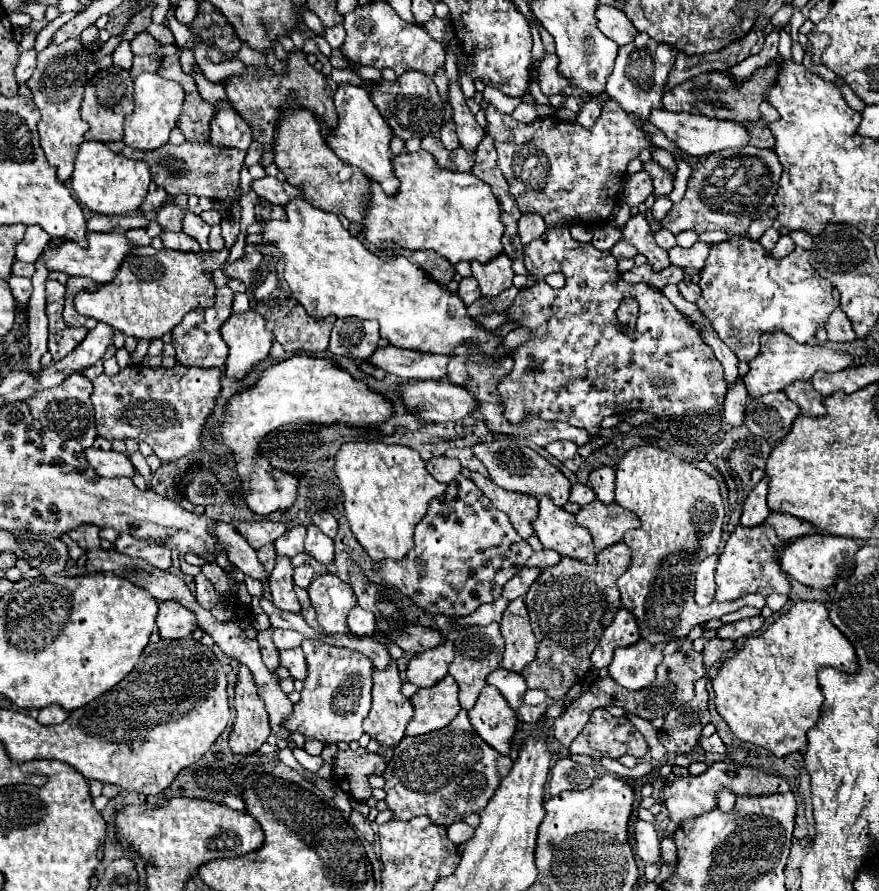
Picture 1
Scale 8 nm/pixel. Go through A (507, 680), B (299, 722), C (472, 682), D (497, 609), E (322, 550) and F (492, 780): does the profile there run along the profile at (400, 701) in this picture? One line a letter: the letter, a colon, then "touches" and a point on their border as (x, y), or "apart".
A: apart
B: touches (371, 700)
C: apart
D: apart
E: apart
F: touches (399, 742)

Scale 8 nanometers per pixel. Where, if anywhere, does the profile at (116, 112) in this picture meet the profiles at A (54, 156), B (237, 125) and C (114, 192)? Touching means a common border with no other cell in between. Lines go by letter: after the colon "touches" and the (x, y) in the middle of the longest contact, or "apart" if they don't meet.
A: touches (80, 104)
B: apart
C: touches (95, 140)

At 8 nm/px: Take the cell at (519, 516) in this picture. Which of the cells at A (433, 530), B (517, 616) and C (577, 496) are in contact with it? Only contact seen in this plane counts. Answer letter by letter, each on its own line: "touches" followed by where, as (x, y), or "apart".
A: touches (498, 509)
B: apart
C: apart

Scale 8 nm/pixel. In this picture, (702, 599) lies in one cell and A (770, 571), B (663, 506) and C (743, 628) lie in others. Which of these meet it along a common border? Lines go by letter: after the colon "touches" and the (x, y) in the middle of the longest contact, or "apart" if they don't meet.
A: touches (715, 578)
B: touches (694, 588)
C: apart

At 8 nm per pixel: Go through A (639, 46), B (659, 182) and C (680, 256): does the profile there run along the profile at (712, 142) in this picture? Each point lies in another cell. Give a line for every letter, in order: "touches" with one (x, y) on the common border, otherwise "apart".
A: touches (651, 111)
B: apart
C: apart

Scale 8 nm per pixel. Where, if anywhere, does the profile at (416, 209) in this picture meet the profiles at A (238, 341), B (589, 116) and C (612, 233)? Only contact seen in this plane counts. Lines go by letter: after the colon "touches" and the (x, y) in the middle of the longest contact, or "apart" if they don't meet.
A: apart
B: apart
C: apart

